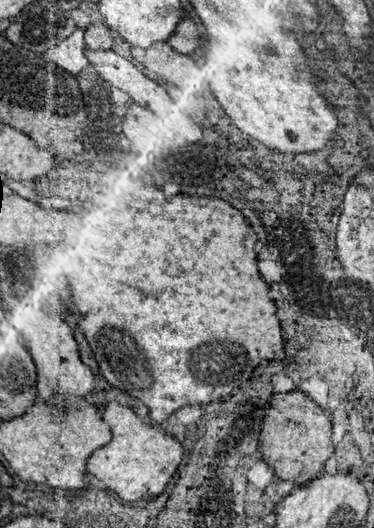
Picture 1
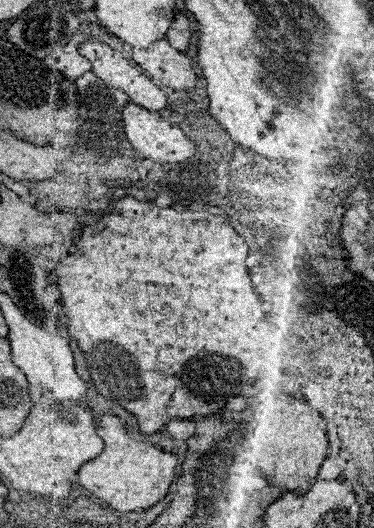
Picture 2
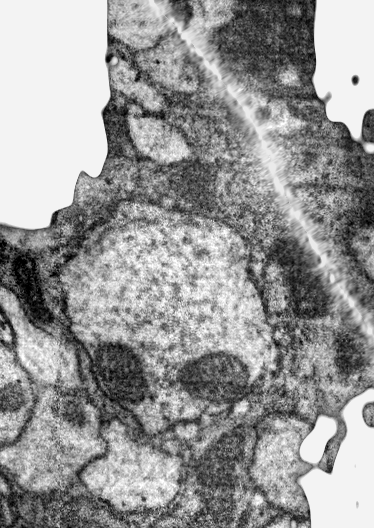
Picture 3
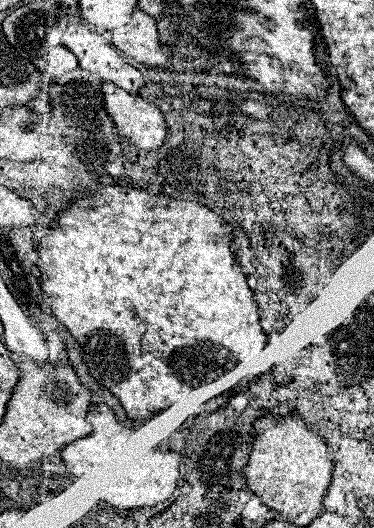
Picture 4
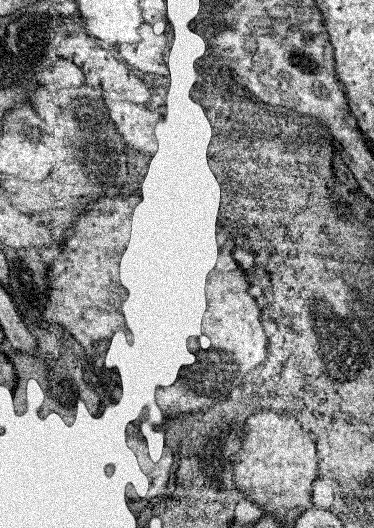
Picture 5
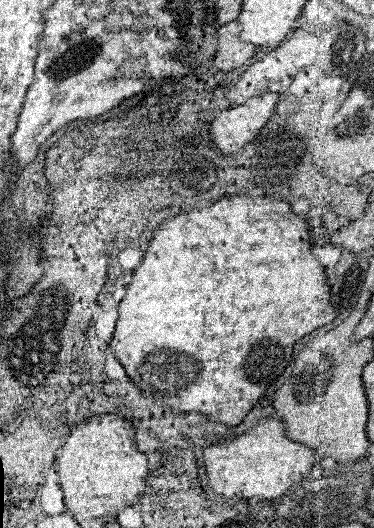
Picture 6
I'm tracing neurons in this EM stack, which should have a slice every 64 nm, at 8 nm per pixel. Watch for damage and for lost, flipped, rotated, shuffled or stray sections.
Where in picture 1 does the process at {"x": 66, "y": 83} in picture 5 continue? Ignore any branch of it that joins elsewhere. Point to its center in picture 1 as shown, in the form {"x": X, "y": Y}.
{"x": 70, "y": 54}

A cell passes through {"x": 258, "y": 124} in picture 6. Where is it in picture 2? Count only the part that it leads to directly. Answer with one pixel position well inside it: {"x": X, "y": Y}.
{"x": 153, "y": 136}

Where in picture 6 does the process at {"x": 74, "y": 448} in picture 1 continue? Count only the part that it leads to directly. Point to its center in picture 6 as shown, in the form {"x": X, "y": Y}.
{"x": 323, "y": 405}

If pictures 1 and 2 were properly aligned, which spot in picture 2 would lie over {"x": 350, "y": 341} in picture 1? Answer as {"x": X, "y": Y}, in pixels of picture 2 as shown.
{"x": 346, "y": 341}

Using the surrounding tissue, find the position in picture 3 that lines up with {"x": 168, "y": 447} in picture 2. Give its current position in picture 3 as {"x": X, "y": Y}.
{"x": 174, "y": 450}

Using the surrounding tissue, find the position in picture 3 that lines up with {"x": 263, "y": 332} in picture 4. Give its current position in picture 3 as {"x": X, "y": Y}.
{"x": 273, "y": 346}

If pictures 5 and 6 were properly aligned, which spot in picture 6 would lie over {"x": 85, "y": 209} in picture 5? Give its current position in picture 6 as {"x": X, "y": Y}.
{"x": 288, "y": 209}

